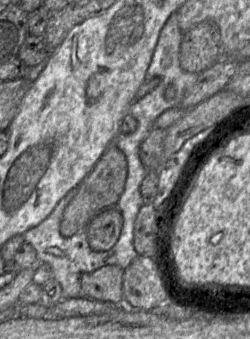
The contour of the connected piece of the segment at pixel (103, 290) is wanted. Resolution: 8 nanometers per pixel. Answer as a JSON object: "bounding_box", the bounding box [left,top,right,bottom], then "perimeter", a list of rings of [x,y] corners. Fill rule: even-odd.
{"bounding_box":[81,265,124,304],"perimeter":[[[106,265],[81,276],[82,295],[96,301],[123,304],[124,269]]]}

